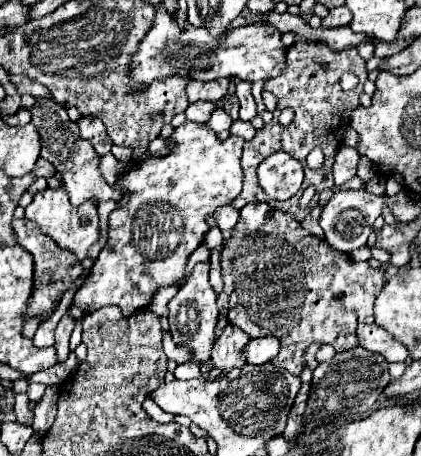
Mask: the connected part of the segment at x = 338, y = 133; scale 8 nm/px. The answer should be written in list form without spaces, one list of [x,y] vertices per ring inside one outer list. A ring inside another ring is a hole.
[[[300,40],[296,44],[290,46],[288,54],[286,54],[286,68],[278,78],[266,80],[264,82],[264,90],[270,90],[276,98],[278,98],[278,108],[274,112],[274,120],[270,124],[266,124],[262,130],[256,132],[254,140],[244,144],[244,154],[242,154],[242,168],[244,168],[244,188],[238,194],[238,198],[232,202],[234,208],[244,208],[248,202],[254,200],[268,200],[266,192],[260,188],[258,184],[258,176],[256,176],[256,168],[262,160],[266,160],[270,154],[278,152],[278,150],[286,150],[290,156],[294,156],[306,172],[304,184],[300,190],[304,192],[308,186],[316,188],[316,194],[312,200],[318,200],[320,192],[324,188],[332,188],[334,186],[334,178],[332,178],[332,162],[334,162],[334,154],[338,150],[338,146],[342,144],[344,138],[344,130],[350,124],[350,116],[352,112],[360,106],[358,98],[362,94],[362,86],[368,80],[368,72],[366,72],[366,62],[360,58],[356,48],[344,48],[342,52],[334,52],[330,48],[326,48],[326,44],[316,44],[314,40]],[[344,72],[352,72],[358,76],[358,86],[350,92],[344,92],[340,88],[340,78]],[[284,108],[292,108],[294,110],[294,120],[290,126],[282,126],[278,122],[278,116]],[[316,146],[320,146],[324,150],[324,164],[320,166],[320,170],[310,170],[306,166],[306,156],[310,150],[314,150]]]

